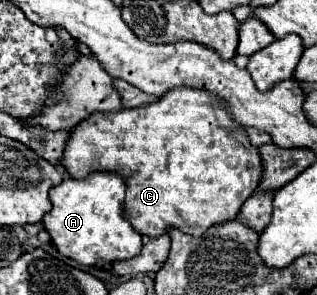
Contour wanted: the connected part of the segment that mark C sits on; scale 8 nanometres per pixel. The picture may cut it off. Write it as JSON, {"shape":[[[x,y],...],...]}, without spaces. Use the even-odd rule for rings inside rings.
{"shape":[[[178,87],[174,91],[168,91],[164,97],[160,97],[160,101],[144,105],[144,107],[136,107],[136,109],[122,109],[122,111],[114,111],[114,113],[94,113],[88,119],[84,119],[82,123],[78,123],[66,143],[66,151],[62,157],[62,165],[68,169],[68,173],[72,177],[76,175],[88,175],[90,171],[116,171],[118,175],[124,177],[126,181],[126,215],[130,219],[130,223],[136,227],[136,231],[140,235],[146,237],[160,237],[166,233],[168,227],[178,227],[184,233],[190,233],[194,237],[200,237],[208,227],[222,223],[222,221],[232,221],[236,219],[242,203],[256,193],[258,183],[262,179],[262,159],[258,153],[258,147],[254,147],[246,135],[246,129],[242,125],[236,123],[236,119],[230,115],[228,103],[212,97],[214,93],[210,91],[196,91],[196,89],[188,89],[188,87]]]}

